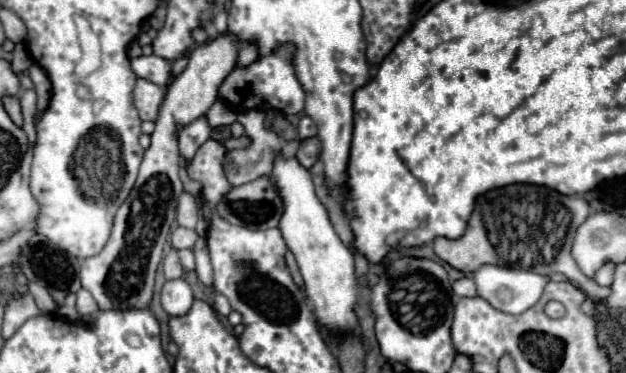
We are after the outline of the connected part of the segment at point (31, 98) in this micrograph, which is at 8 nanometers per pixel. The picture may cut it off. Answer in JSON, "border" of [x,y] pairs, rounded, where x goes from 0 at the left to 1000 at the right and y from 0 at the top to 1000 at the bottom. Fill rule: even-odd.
{"border":[[[40,241],[40,247],[34,252],[34,295],[37,295],[37,316],[40,316],[37,349],[43,354],[46,381],[50,381],[50,391],[53,391],[53,386],[56,386],[56,359],[59,359],[59,343],[56,343],[59,252],[56,252],[56,241]]]}

